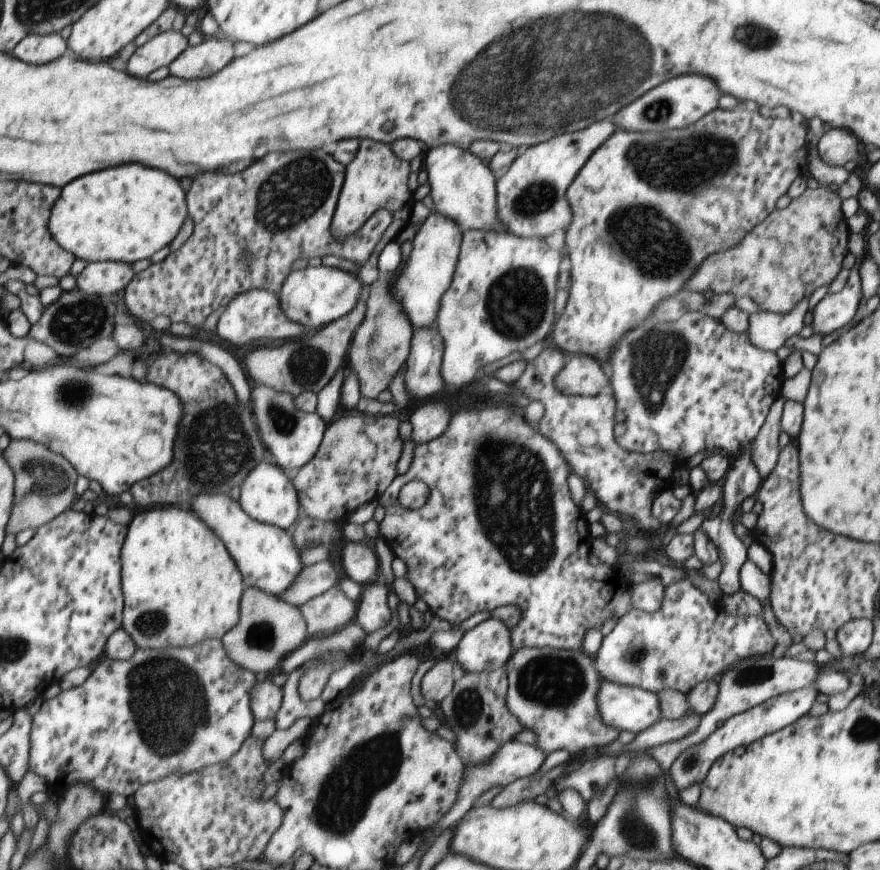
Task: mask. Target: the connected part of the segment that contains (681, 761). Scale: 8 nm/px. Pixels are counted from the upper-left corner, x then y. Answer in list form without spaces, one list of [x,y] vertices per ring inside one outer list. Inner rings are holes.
[[[813,687],[798,689],[787,694],[777,696],[775,699],[767,700],[766,703],[744,711],[733,716],[717,728],[703,743],[688,747],[671,764],[670,776],[676,791],[694,783],[701,783],[707,775],[710,765],[725,752],[734,750],[739,746],[752,744],[755,740],[761,739],[767,734],[779,731],[788,725],[795,723],[801,716],[807,715],[810,706],[815,703],[818,691]]]

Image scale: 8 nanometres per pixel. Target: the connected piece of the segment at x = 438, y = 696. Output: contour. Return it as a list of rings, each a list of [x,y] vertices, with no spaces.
[[[439,660],[423,674],[419,682],[419,691],[424,700],[439,703],[449,695],[453,684],[453,662]]]

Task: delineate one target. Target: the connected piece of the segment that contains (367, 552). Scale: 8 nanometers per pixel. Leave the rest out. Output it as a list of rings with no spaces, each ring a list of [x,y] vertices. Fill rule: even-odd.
[[[349,542],[340,552],[341,564],[351,580],[361,586],[381,579],[377,556],[365,544]]]

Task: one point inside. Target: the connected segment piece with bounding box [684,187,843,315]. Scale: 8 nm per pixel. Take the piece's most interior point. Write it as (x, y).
(783, 260)

